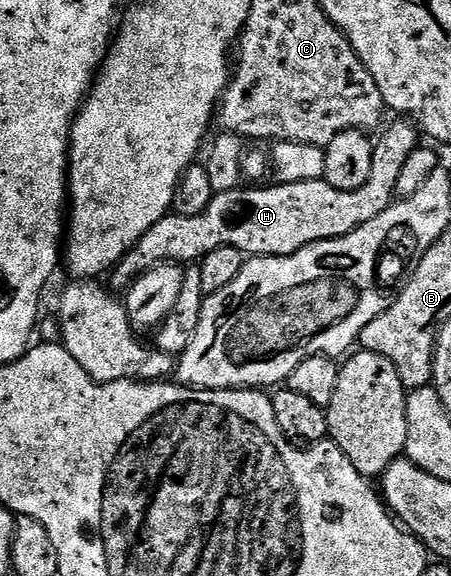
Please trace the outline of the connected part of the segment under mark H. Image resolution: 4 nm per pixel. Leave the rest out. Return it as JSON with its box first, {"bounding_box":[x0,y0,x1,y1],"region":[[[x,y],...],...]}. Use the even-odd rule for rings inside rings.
{"bounding_box":[111,118,422,290],"region":[[[396,118],[390,124],[383,129],[384,137],[375,141],[370,178],[366,178],[358,190],[338,190],[322,179],[289,184],[277,182],[269,188],[241,186],[230,192],[215,193],[210,206],[206,206],[202,214],[169,214],[154,222],[154,226],[142,234],[140,241],[112,269],[111,287],[127,290],[140,275],[155,268],[157,264],[188,266],[203,260],[206,254],[210,254],[210,250],[218,250],[221,246],[234,246],[248,258],[289,256],[307,244],[333,240],[358,230],[358,226],[366,226],[370,218],[378,218],[378,214],[385,212],[394,202],[398,176],[406,166],[407,158],[414,154],[422,140],[421,133],[411,120]]]}

